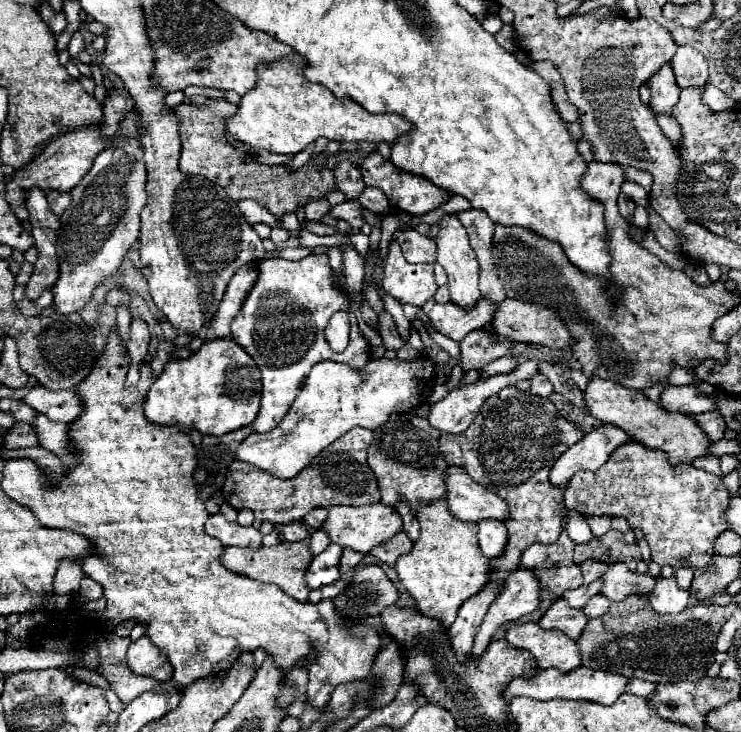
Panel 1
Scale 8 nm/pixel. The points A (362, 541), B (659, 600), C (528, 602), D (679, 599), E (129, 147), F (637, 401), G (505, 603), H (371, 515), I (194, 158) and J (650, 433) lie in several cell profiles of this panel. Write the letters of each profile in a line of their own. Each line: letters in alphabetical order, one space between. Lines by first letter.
A H
B D
C G
E
F J
I

